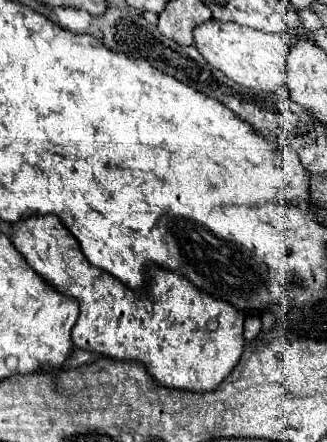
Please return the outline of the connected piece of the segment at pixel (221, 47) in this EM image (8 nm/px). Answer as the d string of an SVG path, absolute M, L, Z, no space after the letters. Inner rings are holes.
M210 18L204 24L194 28L194 46L206 58L208 64L212 64L220 72L224 72L230 80L234 80L246 88L266 90L266 92L272 92L274 88L284 86L284 84L288 88L288 82L284 80L282 64L290 52L292 40L294 40L294 34L290 34L290 32L286 32L284 36L264 34L264 32L252 30L252 28L236 26L234 22L226 24L226 22L214 20L214 18Z

